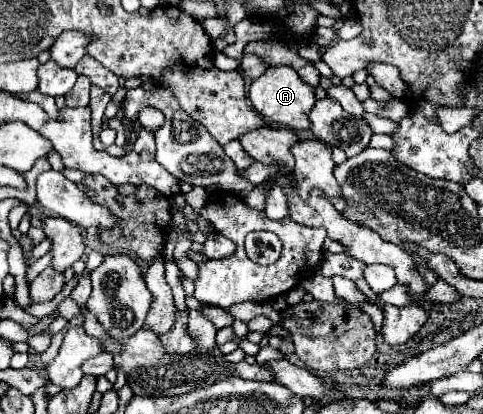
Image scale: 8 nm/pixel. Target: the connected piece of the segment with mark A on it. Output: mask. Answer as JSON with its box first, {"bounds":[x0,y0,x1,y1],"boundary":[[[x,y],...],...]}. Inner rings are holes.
{"bounds":[249,66,315,130],"boundary":[[[269,66],[259,78],[255,78],[249,86],[249,100],[253,108],[271,120],[273,124],[297,130],[297,128],[311,128],[309,112],[315,104],[315,92],[307,86],[299,74],[291,66]]]}

